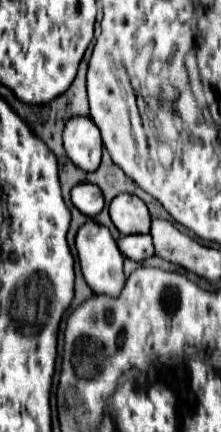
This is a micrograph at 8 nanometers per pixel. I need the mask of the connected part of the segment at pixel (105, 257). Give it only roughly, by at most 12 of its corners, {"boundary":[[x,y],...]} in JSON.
{"boundary":[[86,221],[80,269],[98,295],[124,289],[124,255],[110,229]]}

